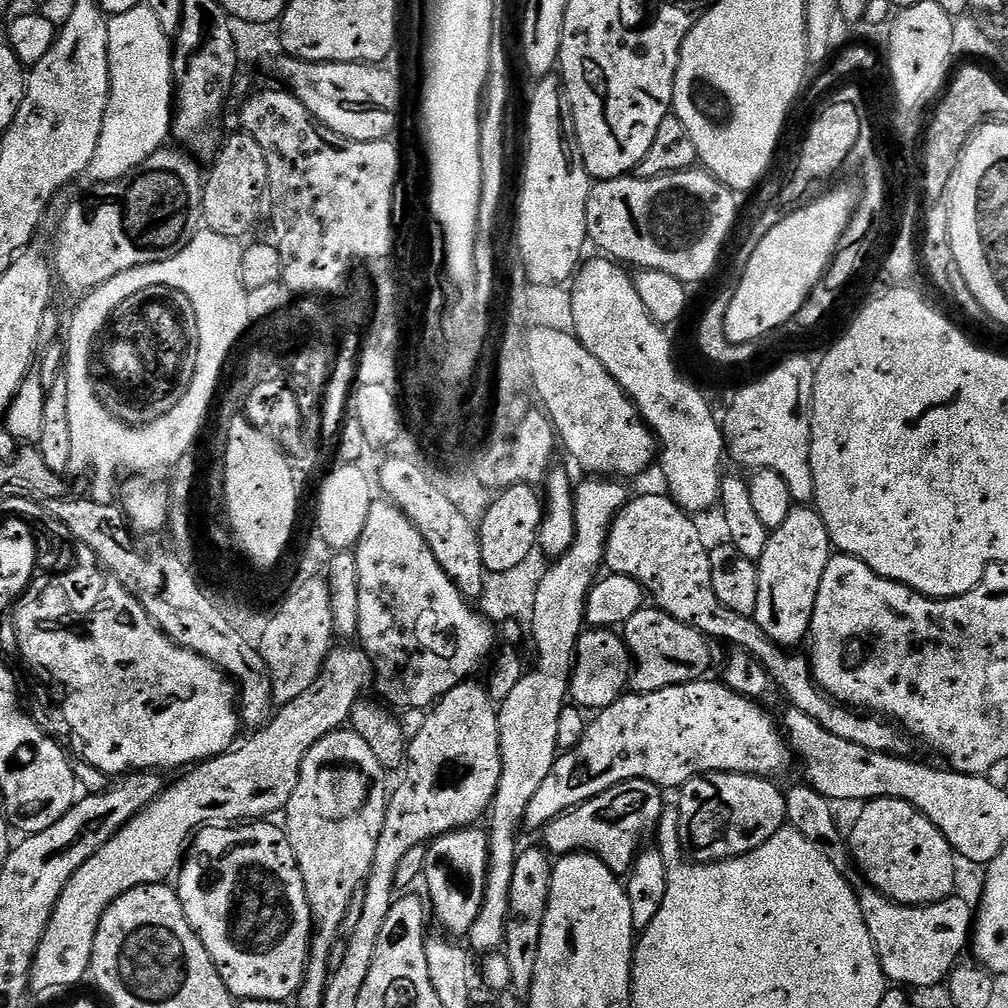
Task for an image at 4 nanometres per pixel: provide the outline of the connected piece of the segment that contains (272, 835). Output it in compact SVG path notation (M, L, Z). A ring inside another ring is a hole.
M244 822L239 826L205 826L195 833L190 844L190 851L183 857L178 869L180 881L174 884L176 896L180 900L182 910L190 922L190 926L198 934L202 946L210 954L210 958L216 964L218 974L222 982L230 990L230 994L237 1000L283 1000L291 1001L303 986L304 972L307 970L309 948L312 942L313 921L311 906L308 904L306 886L303 884L303 876L296 861L296 854L291 848L288 834L283 827L275 828L272 822ZM208 875L216 876L208 880Z

